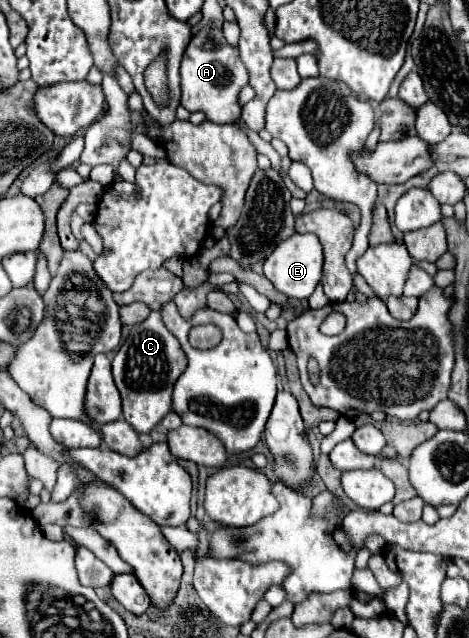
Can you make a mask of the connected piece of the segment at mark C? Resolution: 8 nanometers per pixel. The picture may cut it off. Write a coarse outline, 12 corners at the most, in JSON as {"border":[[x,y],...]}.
{"border":[[150,312],[112,360],[138,434],[170,412],[186,354]]}

